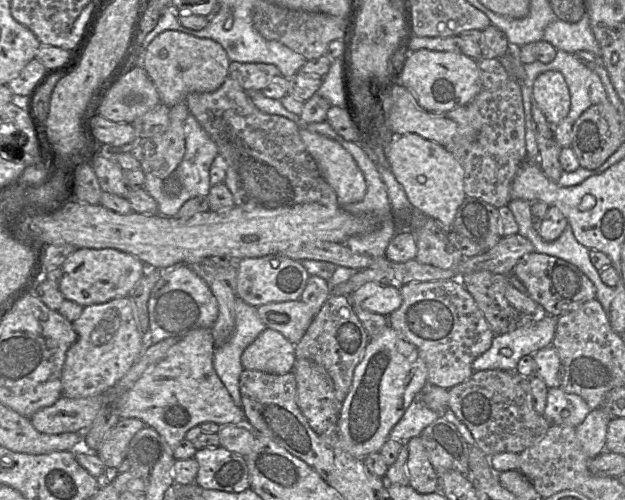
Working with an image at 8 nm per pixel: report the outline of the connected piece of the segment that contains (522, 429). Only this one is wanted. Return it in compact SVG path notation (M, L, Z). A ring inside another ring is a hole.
M482 370L449 389L448 409L467 426L486 456L501 452L519 454L547 433L550 425L533 407L529 379L517 371Z

